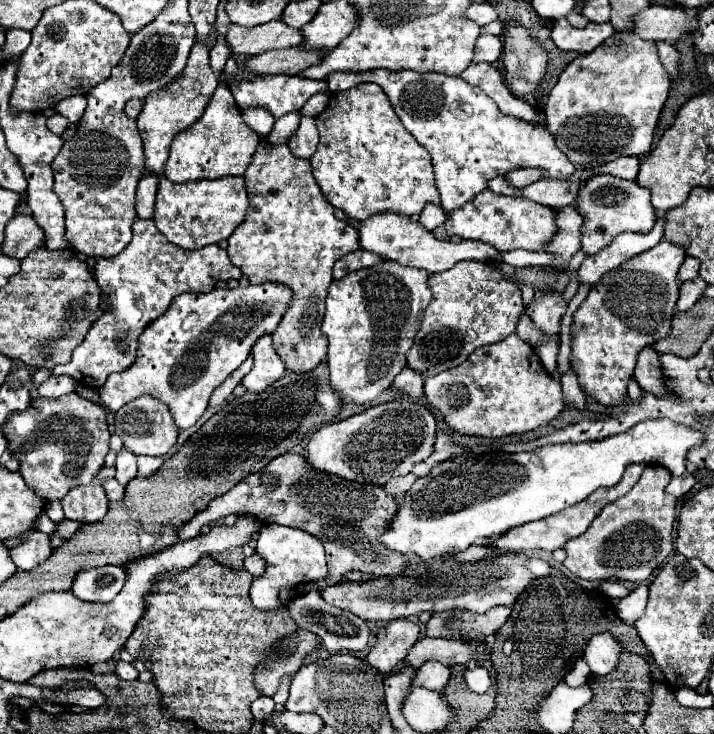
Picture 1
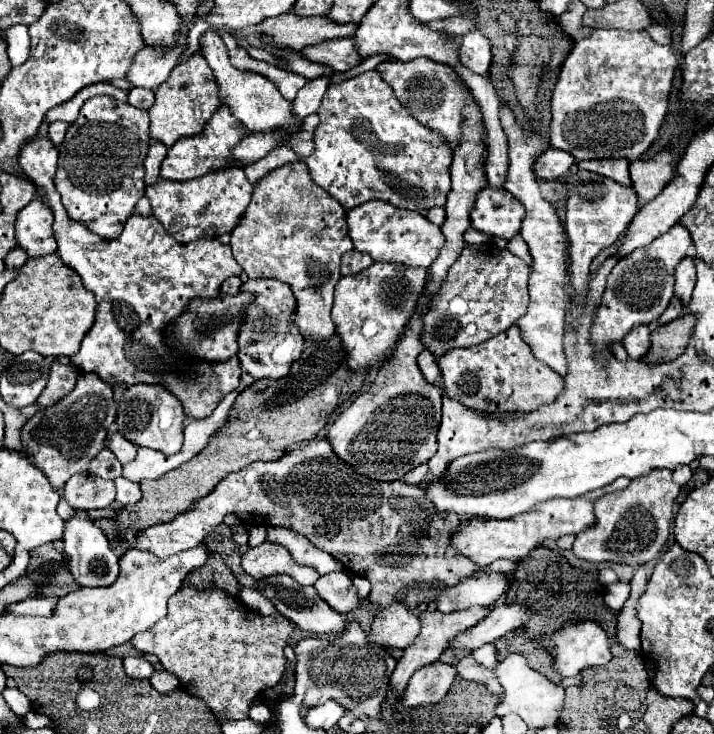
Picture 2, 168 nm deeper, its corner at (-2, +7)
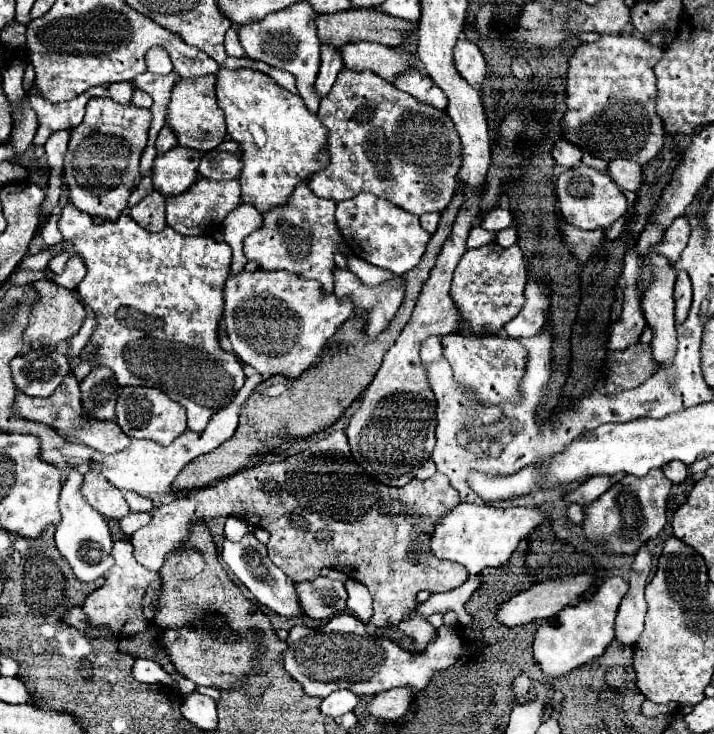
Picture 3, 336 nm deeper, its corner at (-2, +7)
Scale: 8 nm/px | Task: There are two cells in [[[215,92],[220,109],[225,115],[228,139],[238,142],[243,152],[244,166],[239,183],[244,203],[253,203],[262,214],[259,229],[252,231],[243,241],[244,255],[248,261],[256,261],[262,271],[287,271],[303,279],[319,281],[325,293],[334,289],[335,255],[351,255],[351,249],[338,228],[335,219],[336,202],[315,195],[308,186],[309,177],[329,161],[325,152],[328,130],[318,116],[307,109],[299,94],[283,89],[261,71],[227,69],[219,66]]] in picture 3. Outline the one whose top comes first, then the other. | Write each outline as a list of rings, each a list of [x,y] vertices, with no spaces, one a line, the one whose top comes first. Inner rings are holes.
[[[219,66],[215,92],[218,105],[225,115],[228,139],[238,142],[243,152],[241,159],[244,160],[244,166],[239,178],[242,201],[253,203],[261,214],[286,204],[300,181],[309,180],[312,173],[319,171],[329,161],[325,152],[328,130],[320,123],[318,116],[310,113],[299,94],[294,95],[283,89],[265,73],[247,68],[234,70]]]
[[[309,180],[300,181],[300,184],[292,191],[286,204],[273,207],[262,214],[262,223],[259,229],[252,231],[243,241],[244,255],[248,261],[256,261],[259,270],[262,271],[287,271],[303,279],[319,281],[325,293],[331,293],[334,289],[335,255],[341,253],[344,257],[351,255],[351,249],[338,228],[335,219],[336,202],[323,199],[315,195],[308,186]]]

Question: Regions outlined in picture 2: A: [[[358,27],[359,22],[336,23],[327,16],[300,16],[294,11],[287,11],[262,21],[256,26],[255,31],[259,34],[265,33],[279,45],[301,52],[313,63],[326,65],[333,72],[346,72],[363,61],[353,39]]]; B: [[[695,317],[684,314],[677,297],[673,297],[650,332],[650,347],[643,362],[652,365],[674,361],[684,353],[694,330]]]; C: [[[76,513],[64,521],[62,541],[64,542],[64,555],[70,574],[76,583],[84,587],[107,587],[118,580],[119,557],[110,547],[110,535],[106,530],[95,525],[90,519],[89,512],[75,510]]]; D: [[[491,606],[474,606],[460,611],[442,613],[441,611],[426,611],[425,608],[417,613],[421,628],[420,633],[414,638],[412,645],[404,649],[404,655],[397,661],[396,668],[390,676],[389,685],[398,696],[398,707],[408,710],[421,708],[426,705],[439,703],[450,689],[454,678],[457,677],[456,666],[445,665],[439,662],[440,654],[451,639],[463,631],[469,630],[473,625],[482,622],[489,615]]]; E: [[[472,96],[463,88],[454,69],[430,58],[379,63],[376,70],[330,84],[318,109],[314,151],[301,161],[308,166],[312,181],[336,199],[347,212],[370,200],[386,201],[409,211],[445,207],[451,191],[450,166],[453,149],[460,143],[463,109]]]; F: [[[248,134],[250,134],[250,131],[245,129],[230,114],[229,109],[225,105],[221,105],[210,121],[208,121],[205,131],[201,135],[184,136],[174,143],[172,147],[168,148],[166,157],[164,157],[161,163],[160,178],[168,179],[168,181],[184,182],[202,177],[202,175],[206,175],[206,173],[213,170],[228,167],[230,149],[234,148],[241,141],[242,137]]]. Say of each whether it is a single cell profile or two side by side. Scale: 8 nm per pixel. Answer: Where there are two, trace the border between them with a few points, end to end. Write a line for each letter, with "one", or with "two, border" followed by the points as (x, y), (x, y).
A: two, border (352, 38), (331, 38), (305, 46), (300, 51)
B: two, border (683, 314), (667, 323), (654, 326)
C: one
D: two, border (437, 661), (432, 661), (422, 666), (407, 681), (398, 697)
E: two, border (376, 69), (377, 73), (392, 89), (396, 98), (424, 125), (437, 130), (452, 150)
F: one

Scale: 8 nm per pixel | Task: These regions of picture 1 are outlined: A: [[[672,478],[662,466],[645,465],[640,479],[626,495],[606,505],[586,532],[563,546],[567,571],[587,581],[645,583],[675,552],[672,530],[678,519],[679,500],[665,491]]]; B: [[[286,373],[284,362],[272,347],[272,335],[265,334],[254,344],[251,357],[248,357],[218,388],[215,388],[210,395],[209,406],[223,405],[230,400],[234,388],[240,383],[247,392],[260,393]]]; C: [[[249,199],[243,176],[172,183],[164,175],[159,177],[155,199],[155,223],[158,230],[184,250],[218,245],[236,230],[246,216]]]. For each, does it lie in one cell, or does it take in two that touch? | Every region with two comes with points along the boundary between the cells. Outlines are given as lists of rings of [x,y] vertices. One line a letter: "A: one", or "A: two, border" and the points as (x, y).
A: one
B: two, border (250, 357), (253, 359), (252, 367), (243, 376), (241, 382)
C: one

